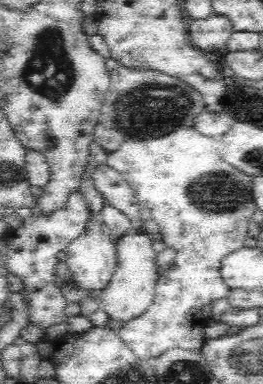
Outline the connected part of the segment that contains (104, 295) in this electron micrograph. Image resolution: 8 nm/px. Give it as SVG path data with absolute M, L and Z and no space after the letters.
M129 231L125 239L118 240L117 266L104 289L96 293L99 307L106 312L112 324L120 327L140 317L152 305L155 285L159 278L157 253L152 249L152 236Z

